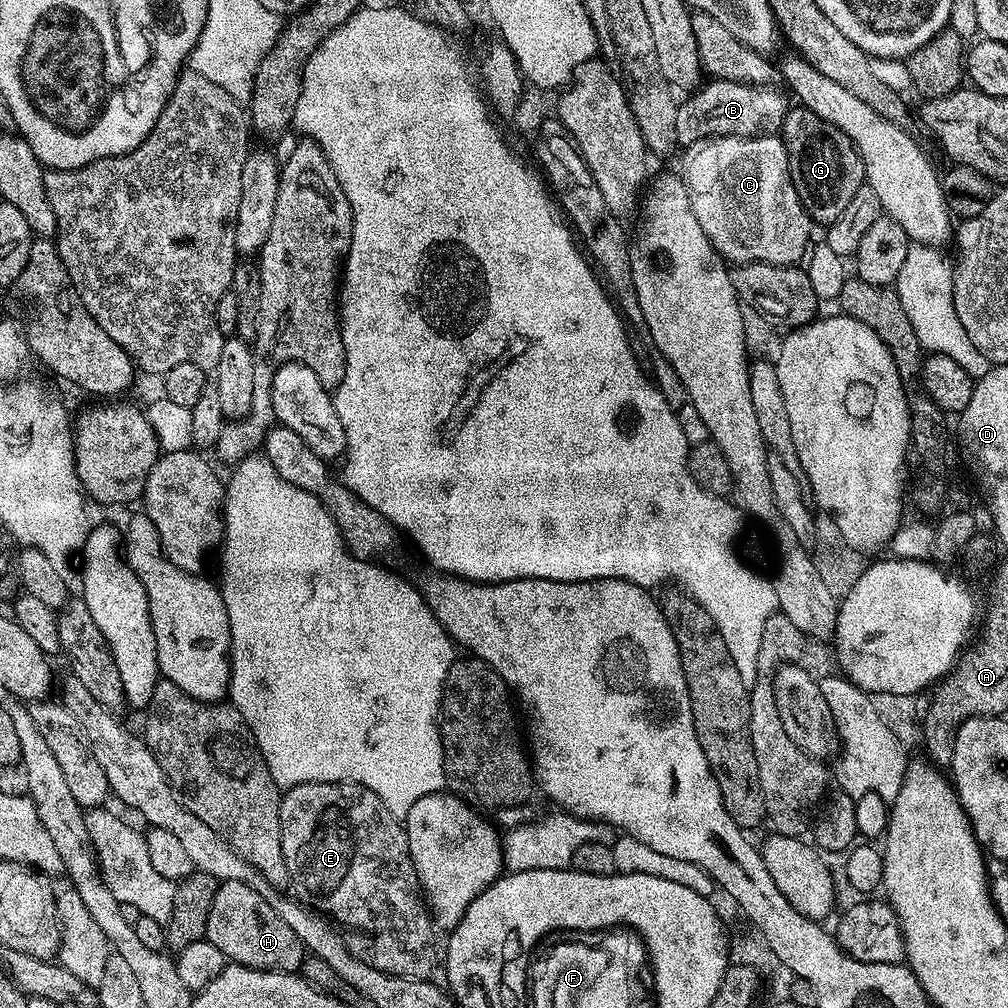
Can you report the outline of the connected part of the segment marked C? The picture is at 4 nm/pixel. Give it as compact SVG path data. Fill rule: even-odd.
M779 135L774 136L711 136L705 140L699 140L693 144L687 145L683 149L684 157L680 160L679 175L684 178L686 194L690 194L690 206L694 210L694 218L698 218L698 226L706 230L710 242L716 248L717 252L724 257L725 261L733 265L750 264L753 262L763 262L765 264L787 264L795 265L797 262L805 259L806 253L810 248L810 241L813 239L812 231L814 225L807 210L802 206L798 194L794 190L794 182L788 173L788 155L783 139Z

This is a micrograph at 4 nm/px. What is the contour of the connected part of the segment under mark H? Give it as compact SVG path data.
M226 880L220 883L214 894L214 902L210 906L210 918L206 922L204 934L210 943L218 946L218 950L222 950L225 961L241 964L247 968L263 972L299 973L300 967L304 964L306 949L304 943L298 938L298 934L294 934L294 930L290 930L290 926L286 926L286 922L282 922L282 918L278 918L278 914L274 914L274 910L270 910L266 898L262 898L262 894L250 890L250 886L246 886L242 882Z

